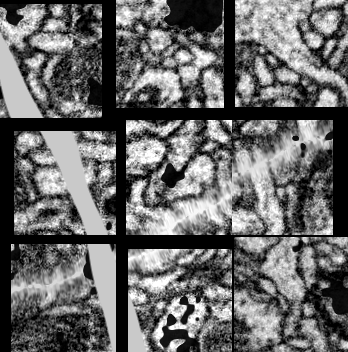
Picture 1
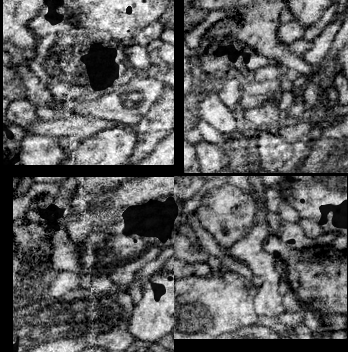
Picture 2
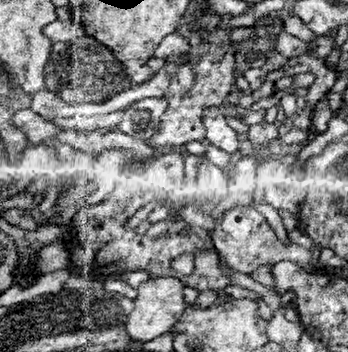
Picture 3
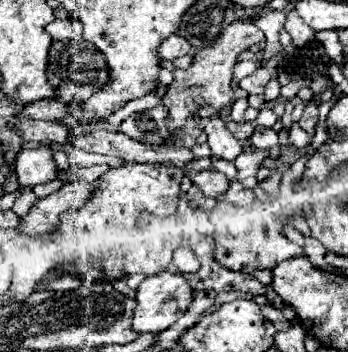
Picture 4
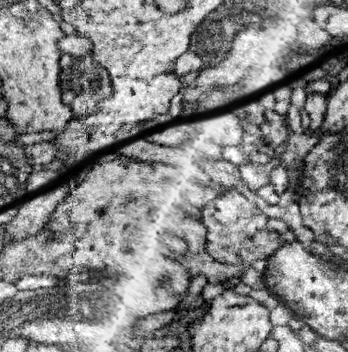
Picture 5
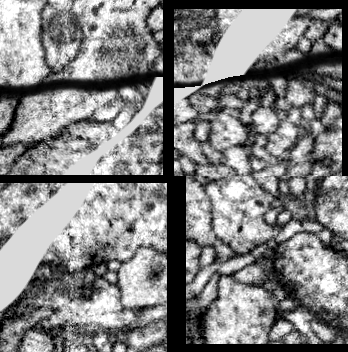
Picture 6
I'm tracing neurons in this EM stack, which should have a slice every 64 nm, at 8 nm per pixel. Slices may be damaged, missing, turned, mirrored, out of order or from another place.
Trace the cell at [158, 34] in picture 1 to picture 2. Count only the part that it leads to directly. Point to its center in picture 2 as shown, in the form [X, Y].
[146, 35]

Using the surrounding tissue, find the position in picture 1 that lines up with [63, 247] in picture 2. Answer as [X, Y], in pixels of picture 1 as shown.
[56, 266]

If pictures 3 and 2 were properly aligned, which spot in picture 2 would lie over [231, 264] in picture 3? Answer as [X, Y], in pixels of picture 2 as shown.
[218, 242]

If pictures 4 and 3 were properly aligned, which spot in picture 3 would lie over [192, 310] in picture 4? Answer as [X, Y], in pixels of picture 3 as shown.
[192, 312]

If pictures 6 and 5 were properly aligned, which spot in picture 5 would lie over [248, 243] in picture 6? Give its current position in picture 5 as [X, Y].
[242, 262]

